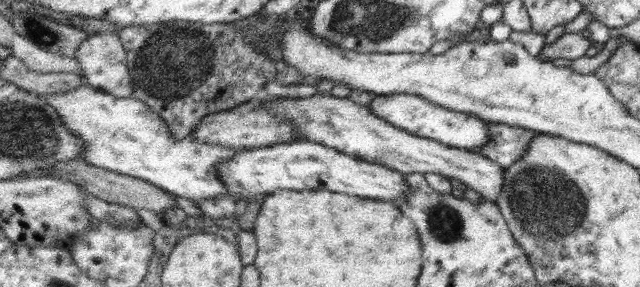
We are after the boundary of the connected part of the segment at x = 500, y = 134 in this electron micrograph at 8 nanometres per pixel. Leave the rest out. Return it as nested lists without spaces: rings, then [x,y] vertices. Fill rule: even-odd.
[[[489,122],[491,138],[478,152],[507,168],[528,153],[529,143],[536,134],[539,132],[510,124]]]

